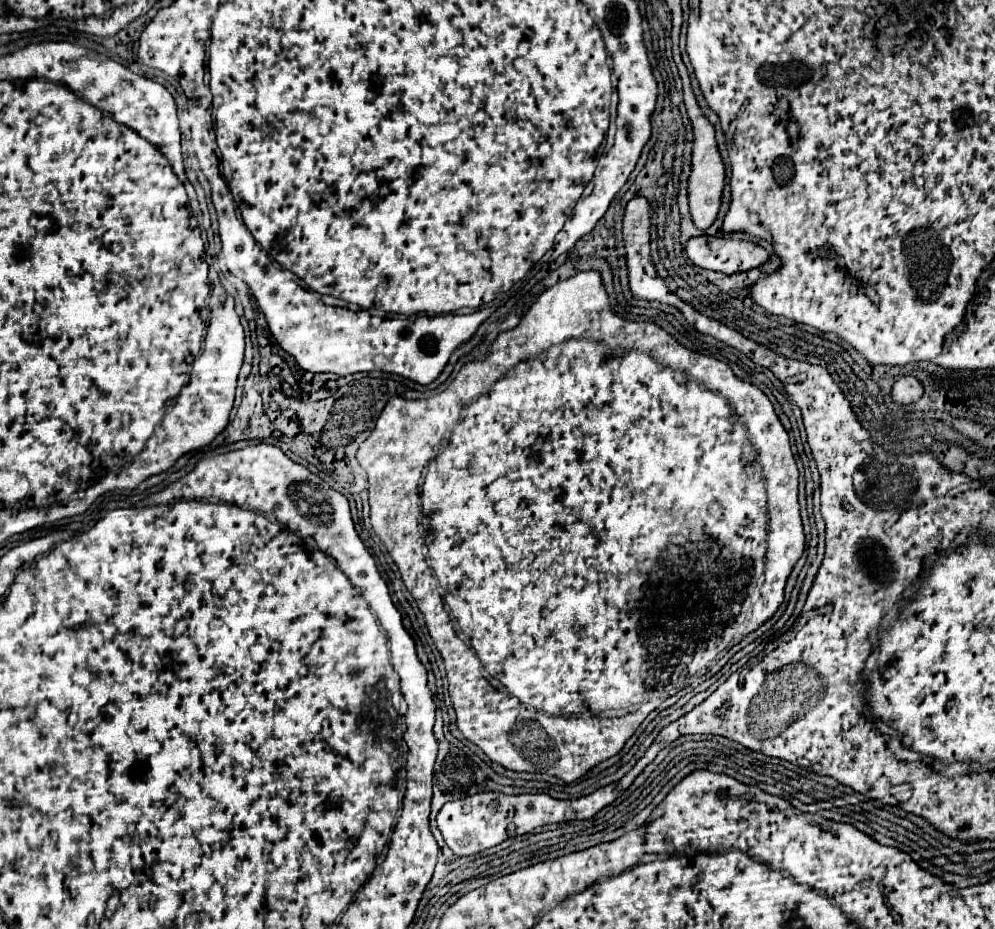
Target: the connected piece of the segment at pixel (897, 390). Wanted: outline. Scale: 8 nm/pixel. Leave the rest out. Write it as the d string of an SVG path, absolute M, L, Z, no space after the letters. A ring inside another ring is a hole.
M905 375L905 377L897 379L893 389L891 389L891 399L897 405L915 403L921 397L923 397L923 383L917 377L913 377L913 375Z

